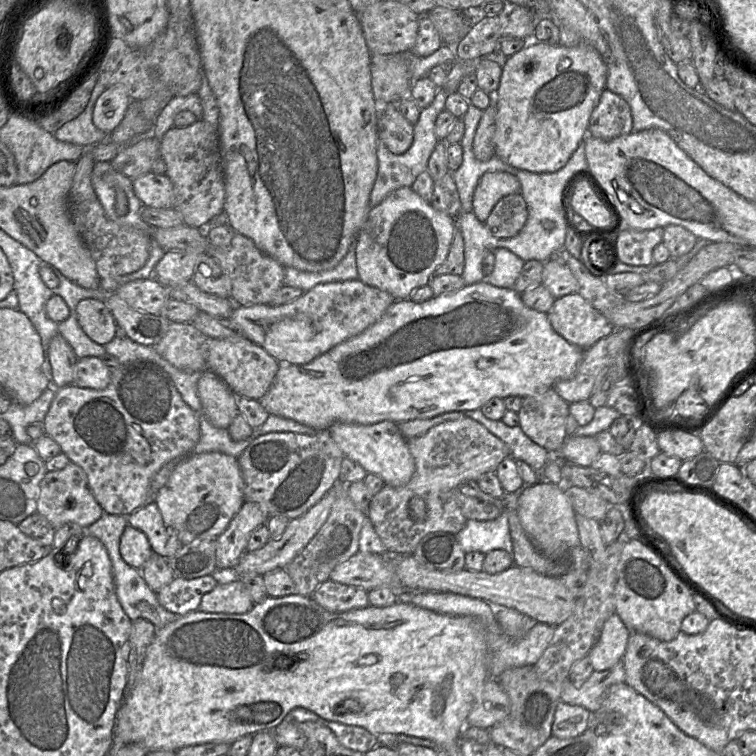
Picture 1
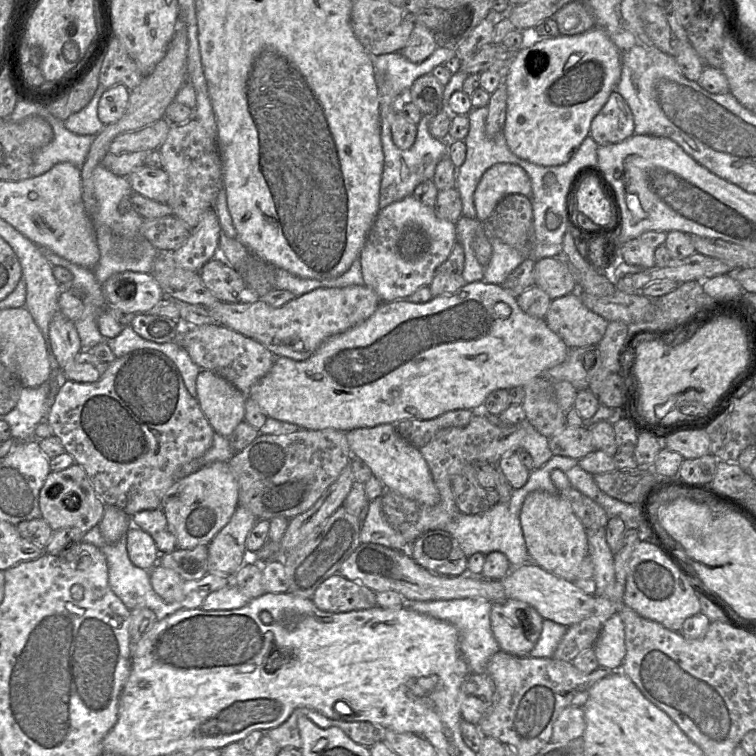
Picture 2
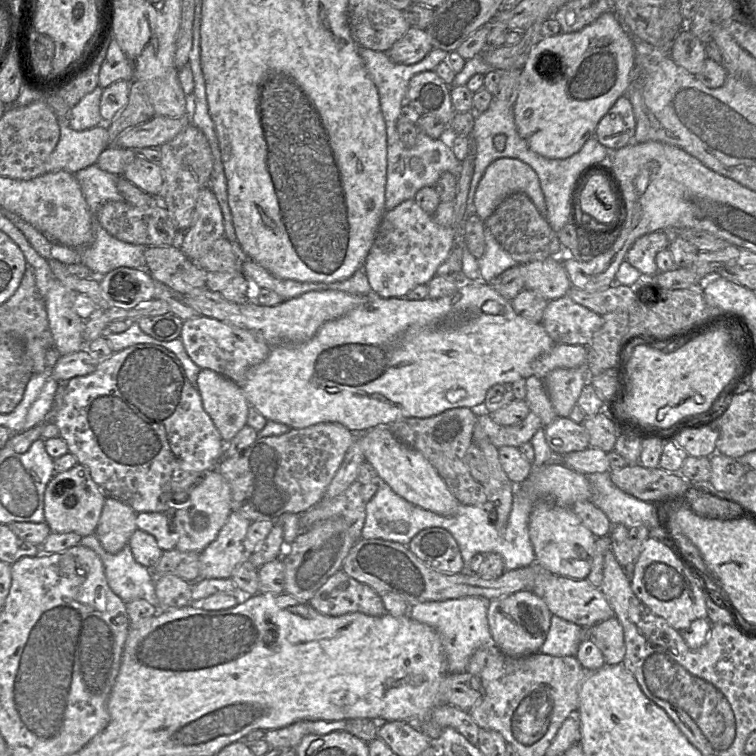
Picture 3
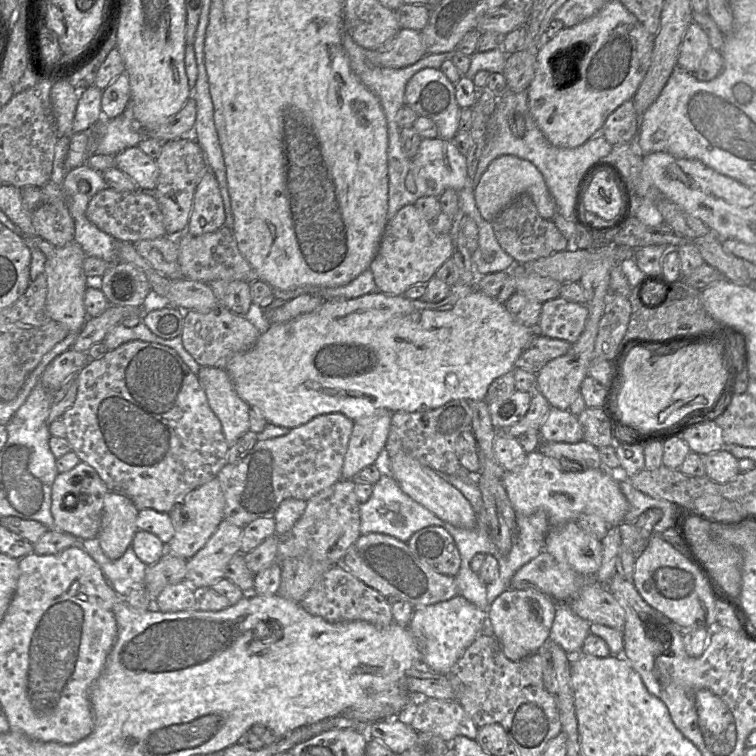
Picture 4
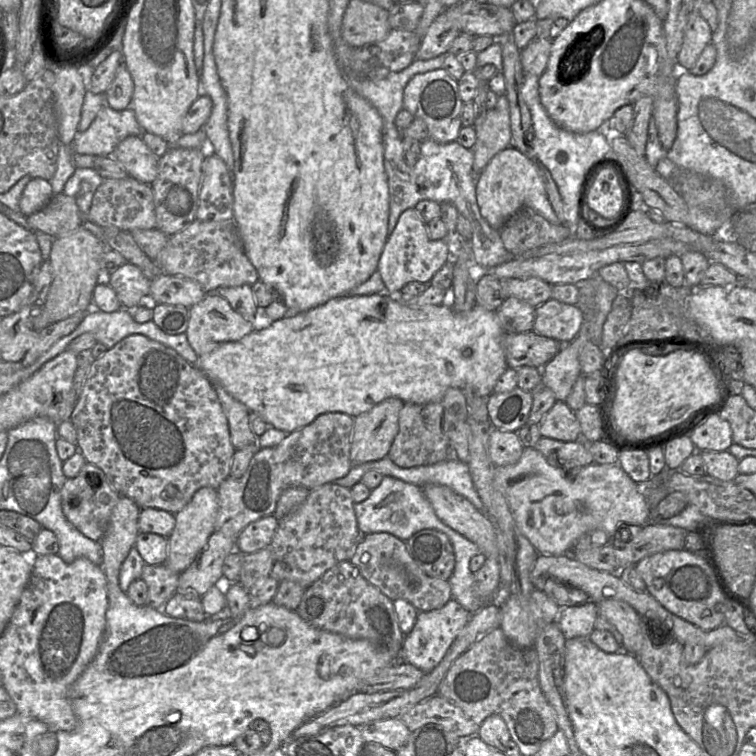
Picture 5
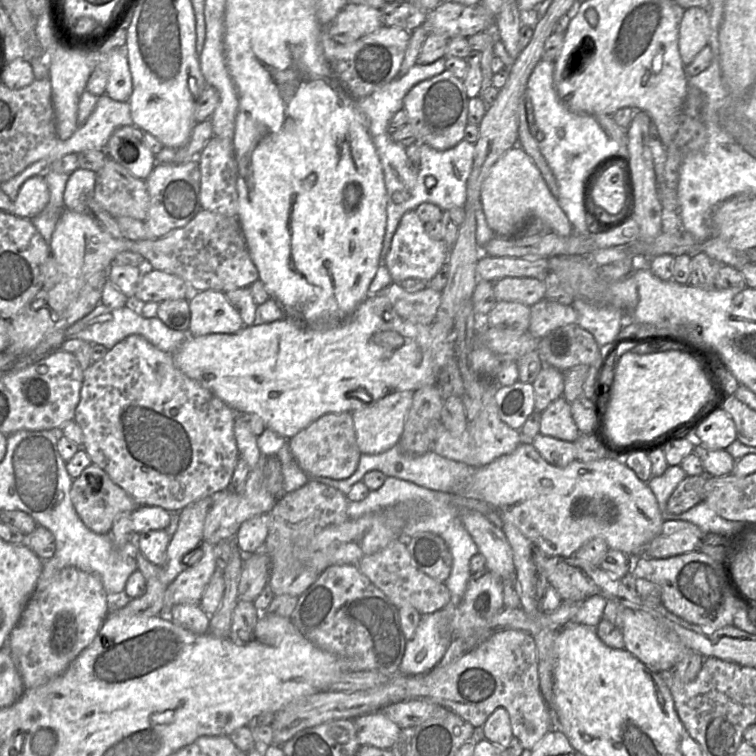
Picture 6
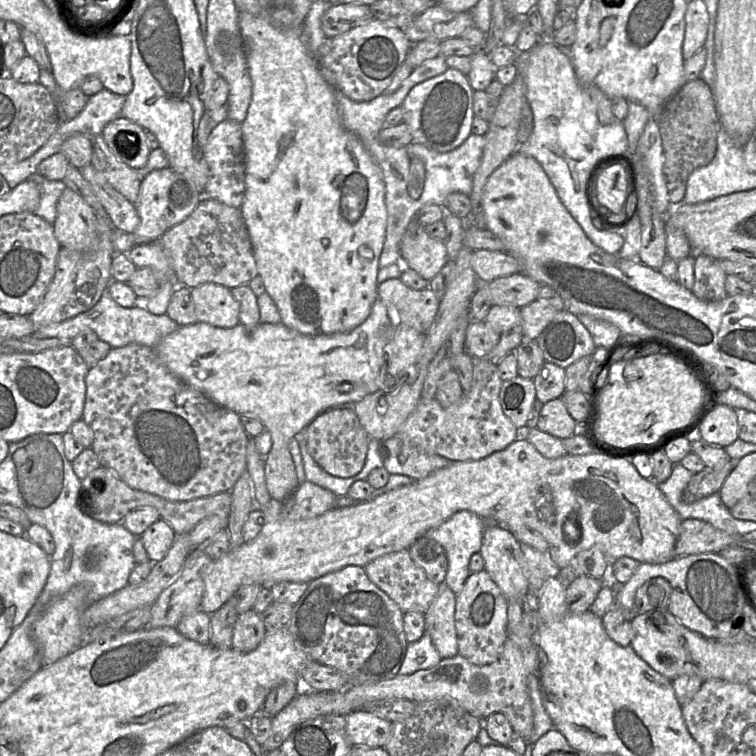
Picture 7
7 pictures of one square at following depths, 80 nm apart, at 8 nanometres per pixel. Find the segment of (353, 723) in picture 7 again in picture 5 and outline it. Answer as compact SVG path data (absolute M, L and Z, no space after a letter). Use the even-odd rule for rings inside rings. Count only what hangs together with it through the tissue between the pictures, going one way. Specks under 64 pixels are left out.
M399 718L376 720L361 727L366 742L377 742L394 752L398 751L408 740L411 731Z

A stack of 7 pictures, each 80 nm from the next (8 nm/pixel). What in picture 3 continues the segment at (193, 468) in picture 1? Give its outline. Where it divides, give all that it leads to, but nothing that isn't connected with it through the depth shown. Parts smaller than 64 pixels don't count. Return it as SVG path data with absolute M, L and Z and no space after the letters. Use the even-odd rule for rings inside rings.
M217 470L203 475L189 491L184 502L173 503L165 512L171 531L176 537L176 547L182 552L202 552L215 538L231 514L231 489L227 480Z

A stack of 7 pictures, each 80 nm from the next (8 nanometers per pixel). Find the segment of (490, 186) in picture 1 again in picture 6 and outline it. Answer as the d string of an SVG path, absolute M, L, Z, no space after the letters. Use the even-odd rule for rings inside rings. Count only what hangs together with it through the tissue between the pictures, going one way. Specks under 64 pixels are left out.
M519 145L508 150L491 167L482 183L481 203L488 226L498 236L516 236L524 222L531 217L540 218L558 235L569 236L574 233L568 217L551 193L540 170Z

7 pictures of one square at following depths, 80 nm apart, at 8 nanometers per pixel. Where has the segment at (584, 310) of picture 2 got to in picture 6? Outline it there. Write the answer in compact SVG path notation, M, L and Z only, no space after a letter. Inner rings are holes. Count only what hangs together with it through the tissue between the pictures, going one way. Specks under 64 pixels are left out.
M544 298L530 307L528 333L540 339L553 330L576 321L577 314L573 306Z

